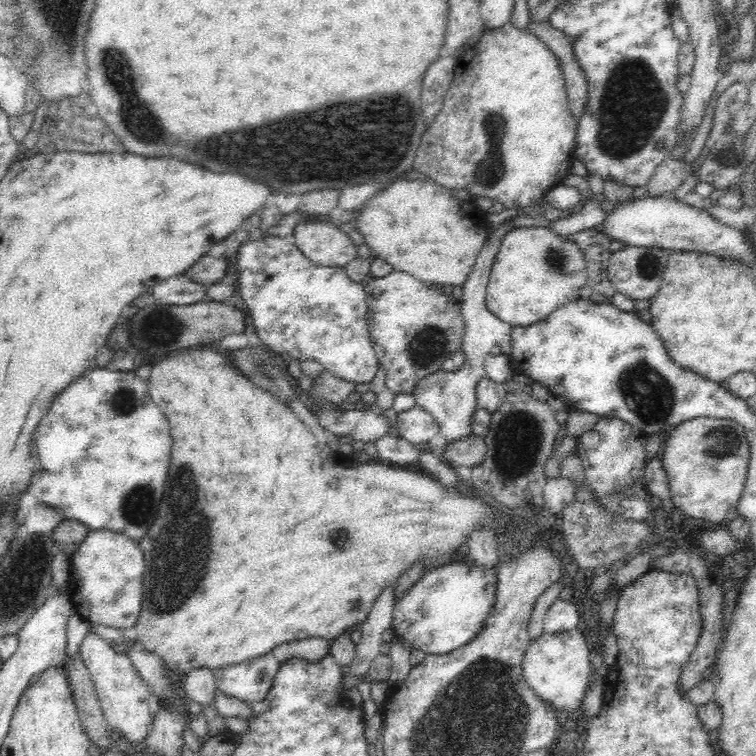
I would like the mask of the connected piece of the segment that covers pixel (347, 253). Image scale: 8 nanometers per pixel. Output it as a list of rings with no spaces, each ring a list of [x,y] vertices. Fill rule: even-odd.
[[[299,222],[292,234],[291,241],[313,264],[344,267],[357,258],[354,240],[331,222]]]

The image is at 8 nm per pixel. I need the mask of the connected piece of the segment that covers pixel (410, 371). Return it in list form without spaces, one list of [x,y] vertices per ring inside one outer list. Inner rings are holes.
[[[398,270],[382,278],[368,278],[364,282],[369,310],[369,334],[380,366],[386,370],[386,388],[392,393],[410,395],[418,378],[440,371],[442,362],[462,346],[465,323],[460,316],[459,301],[448,289],[431,287],[408,273]]]

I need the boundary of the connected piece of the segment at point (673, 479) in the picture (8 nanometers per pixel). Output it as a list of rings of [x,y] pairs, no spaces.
[[[698,417],[677,424],[662,452],[673,504],[686,516],[726,522],[728,510],[736,506],[742,496],[749,454],[749,440],[744,427],[733,420]]]

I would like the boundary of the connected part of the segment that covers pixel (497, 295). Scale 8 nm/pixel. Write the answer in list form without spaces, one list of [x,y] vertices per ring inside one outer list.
[[[526,226],[522,228],[512,228],[506,232],[500,240],[500,246],[498,246],[499,252],[494,256],[495,260],[491,269],[489,282],[487,285],[487,292],[485,295],[485,303],[490,312],[494,314],[499,320],[502,320],[505,324],[510,324],[512,327],[526,326],[535,324],[537,321],[542,321],[554,313],[554,310],[558,310],[558,307],[564,306],[573,300],[580,299],[582,296],[582,289],[587,287],[587,267],[585,264],[585,256],[582,253],[582,249],[569,237],[558,234],[555,230],[552,230],[549,226]]]

